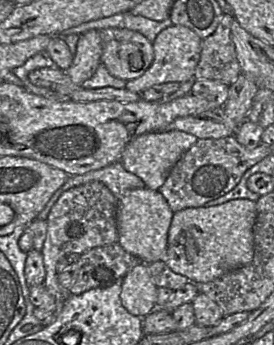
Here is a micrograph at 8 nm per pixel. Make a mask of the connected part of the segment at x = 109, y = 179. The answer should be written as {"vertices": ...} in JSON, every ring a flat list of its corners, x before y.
{"vertices":[[121,161,114,162,99,170,69,176,67,181,49,199,44,209,38,214,37,219,46,220,55,202,65,191,91,181,104,183,118,200,129,190,145,187,142,179,126,171]]}

